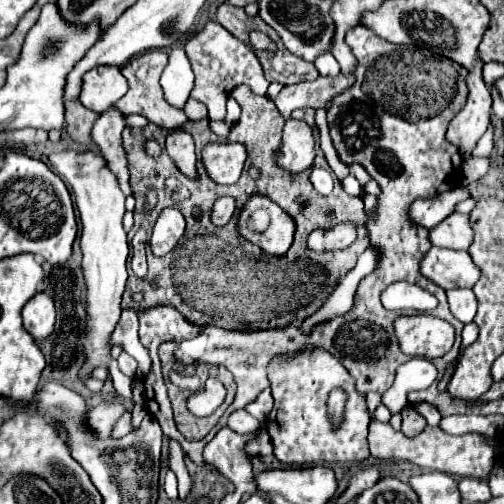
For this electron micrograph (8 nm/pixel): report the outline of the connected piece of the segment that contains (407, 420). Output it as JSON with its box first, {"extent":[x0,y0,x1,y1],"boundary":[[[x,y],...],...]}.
{"extent":[402,409,426,437],"boundary":[[[402,409],[402,433],[408,437],[416,437],[426,427],[426,419],[418,415],[414,409]]]}

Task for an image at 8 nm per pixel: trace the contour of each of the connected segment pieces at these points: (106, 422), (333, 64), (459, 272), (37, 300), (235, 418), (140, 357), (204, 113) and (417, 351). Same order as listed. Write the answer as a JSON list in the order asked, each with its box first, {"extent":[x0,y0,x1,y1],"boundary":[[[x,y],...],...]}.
[{"extent":[88,403,126,439],"boundary":[[[100,403],[98,407],[94,407],[90,413],[88,413],[88,425],[94,429],[94,433],[104,439],[104,437],[110,437],[112,435],[112,429],[114,429],[114,423],[124,415],[126,407],[122,403],[114,403],[114,405],[108,405],[108,403]]]},{"extent":[314,55,340,77],"boundary":[[[320,55],[314,65],[320,71],[320,75],[326,75],[326,77],[336,77],[340,73],[340,65],[332,55]]]},{"extent":[422,247,480,289],"boundary":[[[432,247],[422,259],[422,275],[438,283],[442,289],[474,287],[480,279],[480,269],[468,251]]]},{"extent":[22,293,56,339],"boundary":[[[46,293],[34,295],[22,309],[22,319],[26,331],[34,339],[46,339],[54,333],[56,323],[56,309],[52,299]]]},{"extent":[228,409,260,435],"boundary":[[[238,409],[238,411],[234,411],[234,413],[230,415],[228,427],[230,427],[232,431],[236,431],[236,433],[246,435],[246,433],[254,433],[256,429],[260,429],[260,421],[254,419],[248,411]]]},{"extent":[110,309,150,379],"boundary":[[[132,309],[122,311],[120,321],[112,333],[110,345],[122,345],[122,349],[138,361],[136,375],[140,379],[144,379],[148,375],[148,369],[150,369],[150,355],[146,353],[146,349],[142,347],[142,343],[138,339],[138,325],[140,325],[138,315]]]},{"extent":[184,99,208,121],"boundary":[[[188,99],[186,107],[184,107],[184,113],[186,113],[188,119],[192,119],[192,121],[198,121],[198,119],[208,117],[208,109],[206,109],[200,101],[196,101],[196,99]]]},{"extent":[394,315,454,359],"boundary":[[[434,315],[400,317],[394,321],[400,347],[406,355],[436,359],[454,345],[454,327]]]}]

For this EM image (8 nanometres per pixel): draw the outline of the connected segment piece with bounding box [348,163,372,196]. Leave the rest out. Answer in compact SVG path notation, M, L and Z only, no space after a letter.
M352 163L352 165L348 165L348 167L350 167L352 175L354 175L354 177L356 177L356 179L359 181L361 187L361 194L362 196L364 196L366 194L365 185L372 179L371 176L364 169L364 167L362 167L362 165L354 165L354 163Z

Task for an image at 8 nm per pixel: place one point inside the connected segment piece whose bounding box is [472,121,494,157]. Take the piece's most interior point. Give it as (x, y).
(485, 145)

